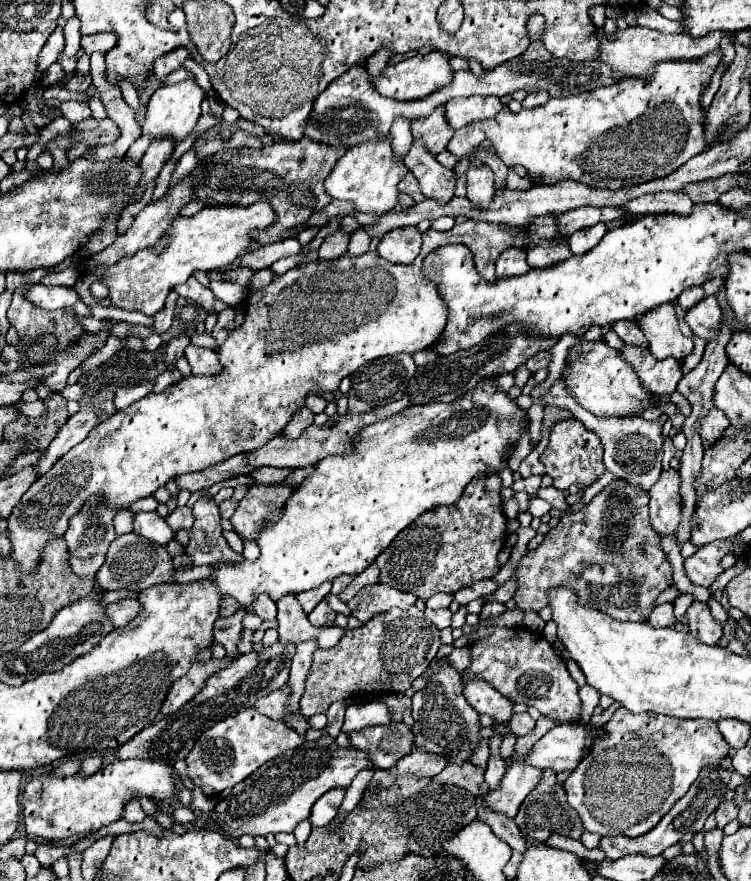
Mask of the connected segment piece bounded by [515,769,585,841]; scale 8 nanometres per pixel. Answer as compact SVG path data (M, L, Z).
M545 769L539 785L527 795L527 799L523 801L523 805L519 807L519 813L515 817L515 823L519 825L519 829L539 841L547 841L551 835L565 835L571 839L581 839L583 823L577 815L577 811L573 807L569 807L567 799L565 799L565 791L563 785L557 781L557 773L553 769Z

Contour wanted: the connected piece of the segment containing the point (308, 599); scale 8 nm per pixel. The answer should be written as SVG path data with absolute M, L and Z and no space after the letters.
M327 581L327 583L321 583L315 589L309 589L305 593L299 593L297 595L297 601L299 601L299 605L303 607L305 613L311 613L311 609L317 607L317 603L325 599L325 595L329 595L329 591L331 591L331 583Z

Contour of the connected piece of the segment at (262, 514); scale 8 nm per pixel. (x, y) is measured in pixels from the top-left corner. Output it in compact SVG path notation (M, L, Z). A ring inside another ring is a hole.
M253 485L247 497L235 509L231 517L233 529L241 539L255 541L259 531L281 517L281 511L291 497L291 487L287 485Z

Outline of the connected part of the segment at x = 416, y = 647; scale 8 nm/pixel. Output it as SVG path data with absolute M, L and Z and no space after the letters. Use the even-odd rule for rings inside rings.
M415 605L409 611L391 611L373 617L363 627L355 631L345 631L341 641L331 649L317 649L313 653L313 665L307 677L307 687L301 697L301 709L299 713L305 717L311 717L315 713L325 713L331 703L345 701L353 695L395 695L403 693L413 685L413 681L431 665L431 661L437 655L437 649L441 647L439 641L439 629L419 611Z

